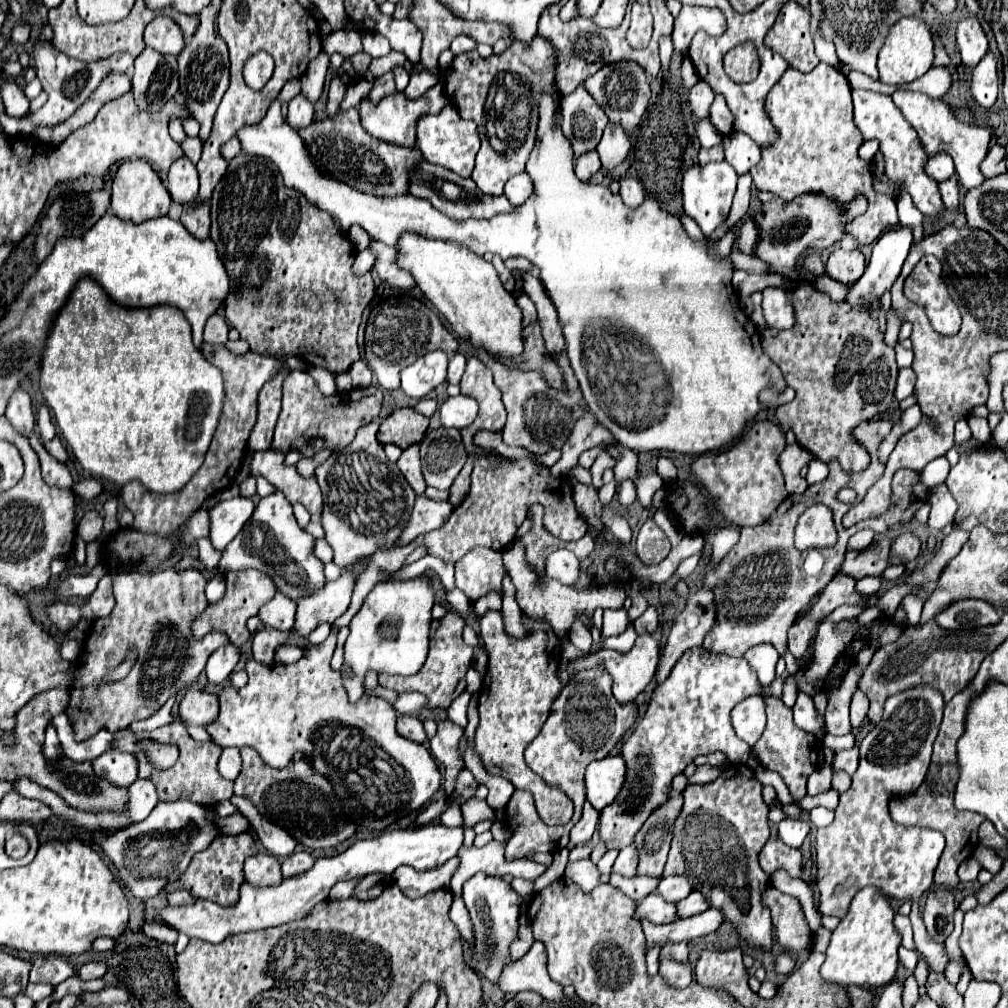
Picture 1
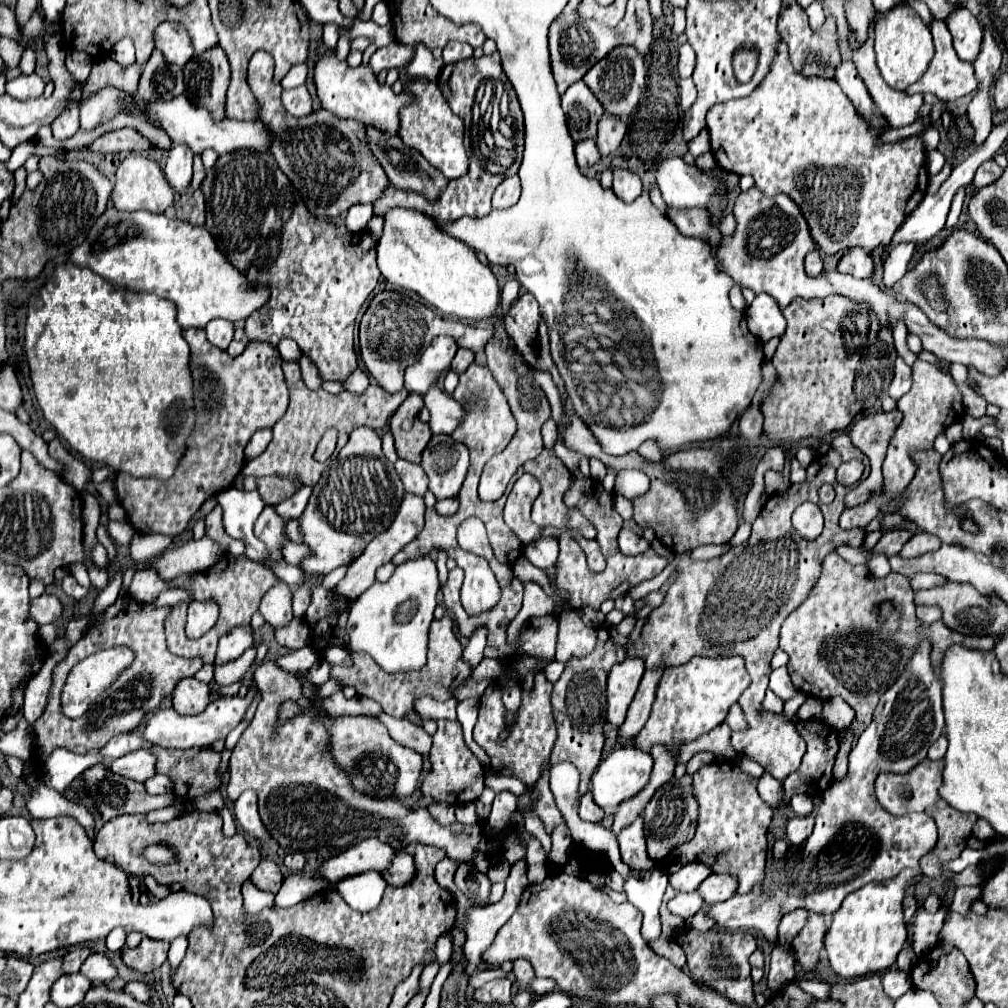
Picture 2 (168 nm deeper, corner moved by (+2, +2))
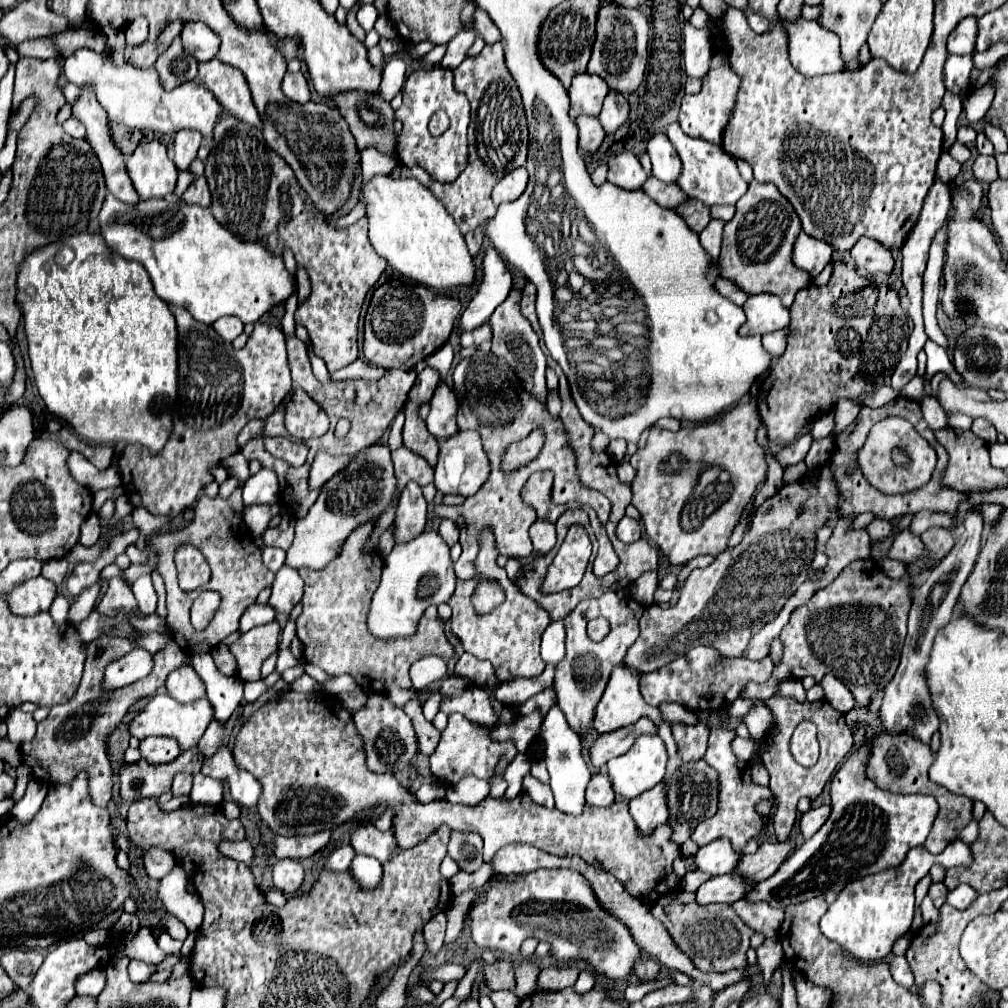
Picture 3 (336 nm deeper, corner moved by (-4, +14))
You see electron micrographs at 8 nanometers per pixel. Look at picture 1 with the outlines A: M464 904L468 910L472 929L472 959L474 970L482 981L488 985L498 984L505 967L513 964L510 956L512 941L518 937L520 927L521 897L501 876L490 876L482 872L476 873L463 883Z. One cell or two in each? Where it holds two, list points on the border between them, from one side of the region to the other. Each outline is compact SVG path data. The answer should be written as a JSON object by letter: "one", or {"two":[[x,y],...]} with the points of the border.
{"A":"one"}

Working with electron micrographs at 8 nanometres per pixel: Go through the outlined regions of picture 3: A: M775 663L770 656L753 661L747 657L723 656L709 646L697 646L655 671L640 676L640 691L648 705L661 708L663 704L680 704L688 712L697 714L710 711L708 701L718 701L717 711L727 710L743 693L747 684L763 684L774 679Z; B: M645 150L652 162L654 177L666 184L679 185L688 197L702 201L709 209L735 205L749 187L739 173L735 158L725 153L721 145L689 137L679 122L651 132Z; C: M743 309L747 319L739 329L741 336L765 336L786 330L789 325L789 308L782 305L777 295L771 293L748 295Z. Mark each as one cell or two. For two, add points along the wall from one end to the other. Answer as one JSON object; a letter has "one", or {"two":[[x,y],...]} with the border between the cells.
{"A":"one","B":{"two":[[664,129],[664,133],[675,148],[681,162],[681,172],[676,181],[677,183]]},"C":"one"}

